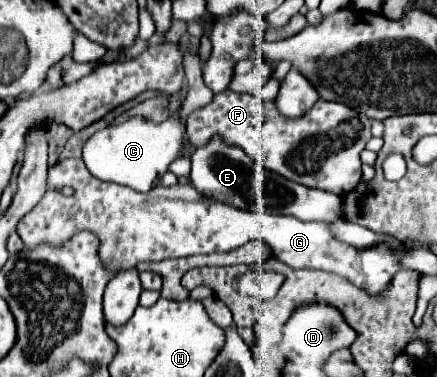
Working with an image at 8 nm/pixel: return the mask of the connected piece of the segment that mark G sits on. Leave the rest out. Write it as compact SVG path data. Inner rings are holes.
M69 158L61 160L55 166L49 168L49 192L43 196L43 200L29 212L25 214L19 224L17 224L17 234L25 242L27 248L35 248L41 242L47 244L61 244L69 240L75 232L81 230L91 230L99 236L101 240L101 258L105 264L113 270L123 270L123 268L135 268L137 262L141 260L165 260L165 258L181 258L181 256L193 256L193 254L211 254L211 252L229 252L233 248L239 248L251 240L263 240L271 254L285 262L291 268L311 268L311 270L323 270L337 274L357 288L365 290L367 294L377 294L383 292L393 274L399 270L397 260L393 260L393 254L385 246L377 246L373 250L355 250L349 248L347 244L341 244L329 236L329 230L325 222L301 222L293 216L277 216L277 214L265 214L265 212L249 212L249 210L239 210L233 208L225 202L217 202L213 198L201 196L195 192L193 186L189 184L175 184L175 186L155 186L149 192L133 192L131 188L119 186L119 184L109 184L93 178L89 170L85 168L83 160L79 158ZM59 186L71 186L75 188L75 194L71 198L65 198L57 192Z

